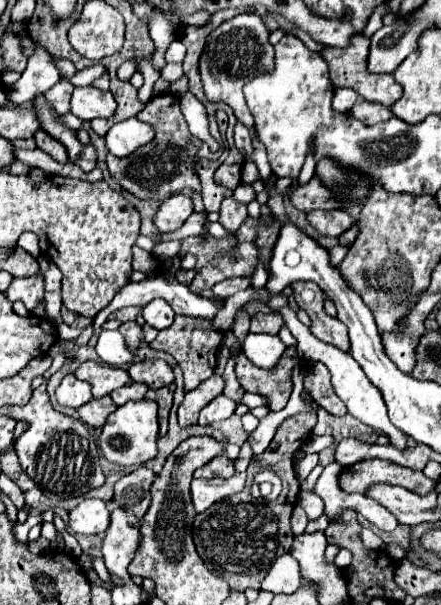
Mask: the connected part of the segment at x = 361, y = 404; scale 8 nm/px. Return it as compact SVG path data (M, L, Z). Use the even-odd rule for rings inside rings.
M283 307L281 315L285 319L285 325L293 333L293 337L297 339L297 355L299 355L299 359L313 359L313 361L325 363L329 367L329 373L331 373L331 385L333 385L335 393L339 395L339 399L347 405L349 413L353 417L357 417L359 421L363 421L365 425L369 425L369 427L373 427L373 429L389 435L389 439L391 439L391 443L395 447L405 449L407 447L407 436L403 435L404 433L401 433L397 427L393 427L393 423L387 417L387 409L385 409L385 401L381 397L381 391L365 377L365 373L361 371L361 365L357 365L357 361L351 357L351 353L345 353L345 351L341 351L341 349L337 349L337 347L333 347L333 345L323 343L321 339L317 339L309 331L309 327L303 325L297 319L297 315L295 315L295 311L291 307Z

